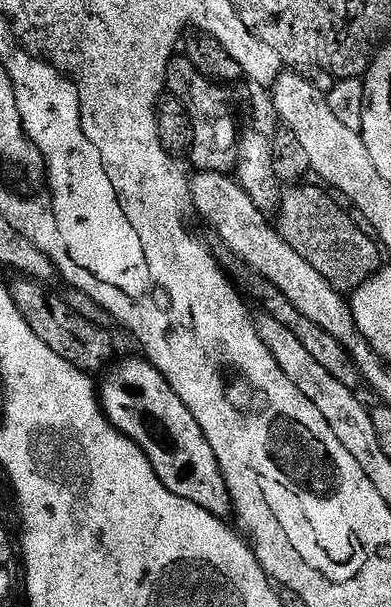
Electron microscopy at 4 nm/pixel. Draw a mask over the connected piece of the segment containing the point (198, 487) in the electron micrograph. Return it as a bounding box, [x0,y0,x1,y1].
[100,360,232,518]

